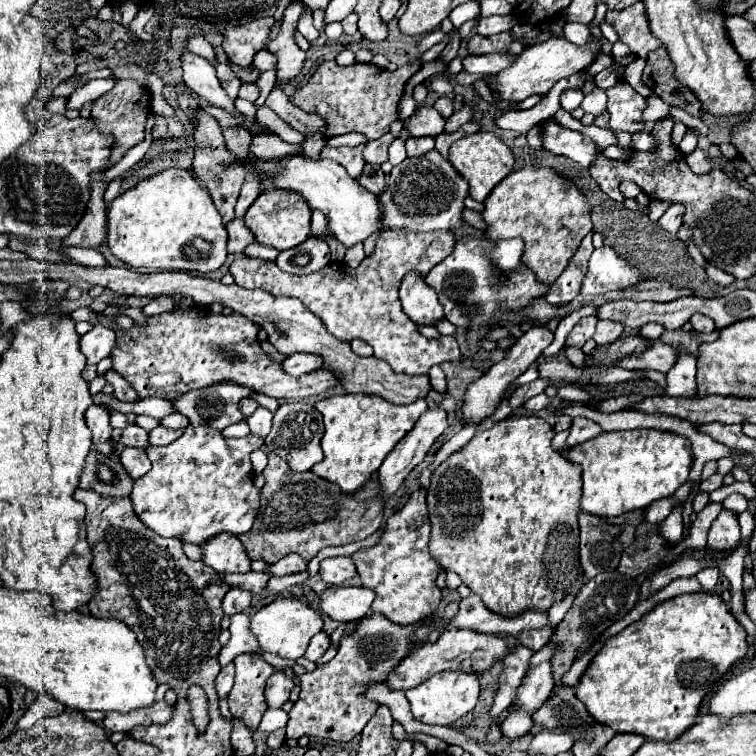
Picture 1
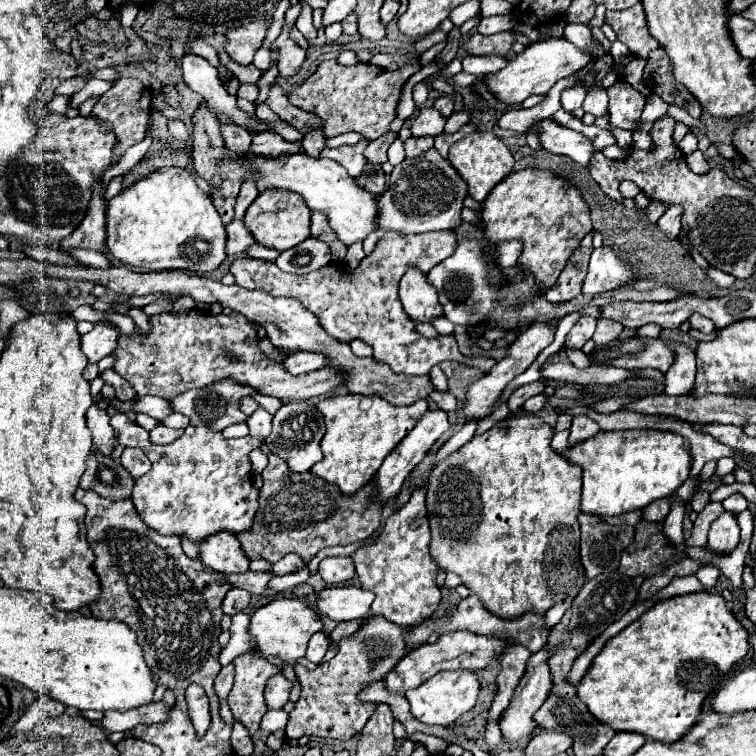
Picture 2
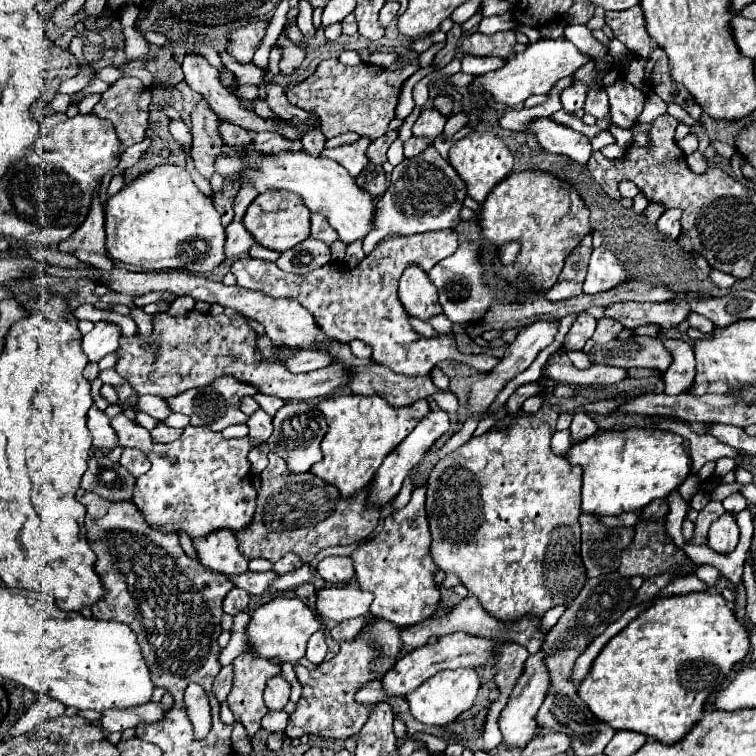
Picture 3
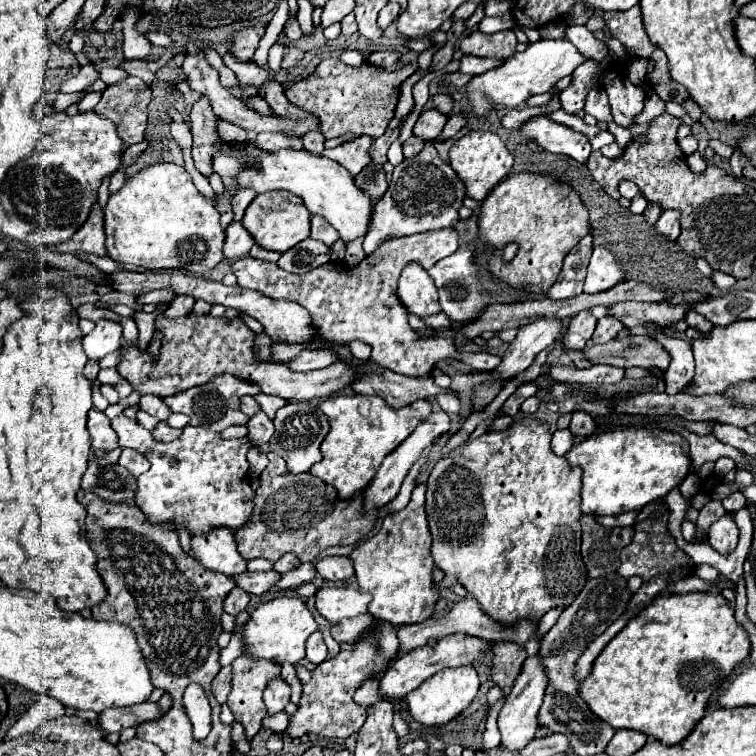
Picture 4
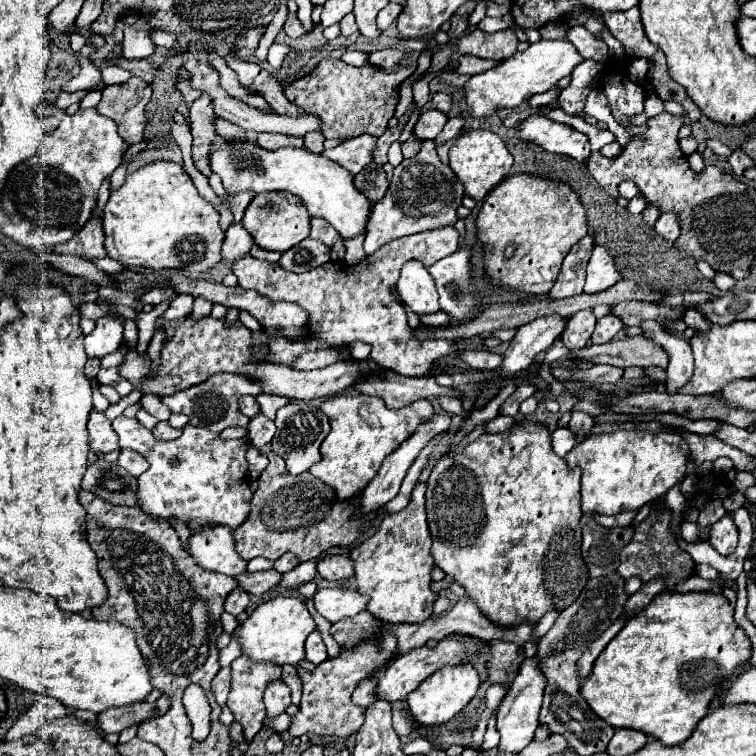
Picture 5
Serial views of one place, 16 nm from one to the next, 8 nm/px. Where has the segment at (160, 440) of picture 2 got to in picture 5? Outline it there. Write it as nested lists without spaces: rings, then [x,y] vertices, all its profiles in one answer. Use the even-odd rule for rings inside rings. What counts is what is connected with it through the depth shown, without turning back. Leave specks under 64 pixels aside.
[[[158,422],[156,428],[152,430],[152,434],[154,434],[158,440],[166,440],[166,442],[170,442],[170,440],[176,440],[176,438],[182,434],[182,430],[172,428],[168,422]]]

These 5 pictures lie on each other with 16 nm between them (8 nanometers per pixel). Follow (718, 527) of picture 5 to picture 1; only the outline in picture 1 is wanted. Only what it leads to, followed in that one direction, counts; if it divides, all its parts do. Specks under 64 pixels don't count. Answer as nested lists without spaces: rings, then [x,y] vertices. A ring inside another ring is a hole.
[[[722,510],[708,530],[708,548],[712,550],[732,550],[740,542],[740,524],[736,514]]]

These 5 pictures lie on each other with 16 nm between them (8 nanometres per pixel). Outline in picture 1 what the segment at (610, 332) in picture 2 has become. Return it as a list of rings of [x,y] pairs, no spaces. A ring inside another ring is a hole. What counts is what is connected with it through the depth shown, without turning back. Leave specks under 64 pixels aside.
[[[598,320],[594,340],[596,340],[596,344],[610,344],[610,342],[618,340],[622,332],[624,332],[624,324],[612,322],[612,320]]]

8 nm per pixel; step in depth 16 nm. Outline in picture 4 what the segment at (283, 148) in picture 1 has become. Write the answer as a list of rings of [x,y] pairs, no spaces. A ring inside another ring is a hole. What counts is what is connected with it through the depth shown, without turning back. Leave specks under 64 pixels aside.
[[[260,132],[254,140],[254,146],[264,152],[278,152],[280,148],[302,148],[302,140],[286,138],[284,134],[276,134],[276,132]]]

